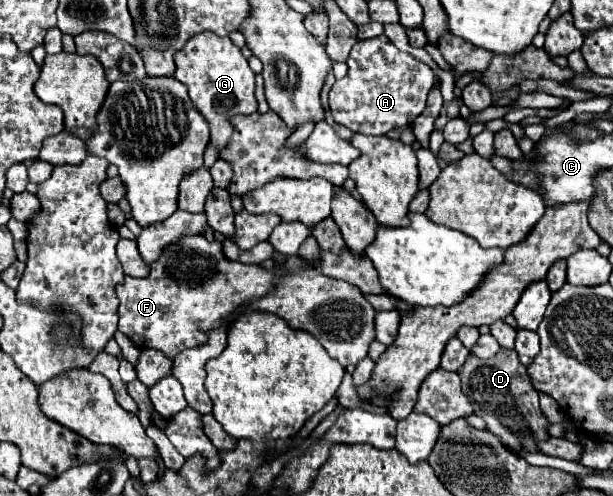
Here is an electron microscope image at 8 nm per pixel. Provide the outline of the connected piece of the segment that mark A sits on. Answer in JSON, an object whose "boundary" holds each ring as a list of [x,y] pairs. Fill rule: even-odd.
{"boundary":[[[387,35],[355,43],[345,63],[349,67],[347,75],[337,79],[329,91],[329,107],[337,125],[353,133],[385,135],[395,127],[411,125],[423,113],[435,73],[427,63],[399,51]]]}

